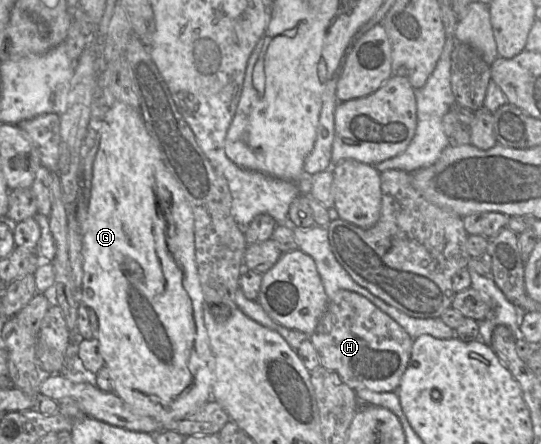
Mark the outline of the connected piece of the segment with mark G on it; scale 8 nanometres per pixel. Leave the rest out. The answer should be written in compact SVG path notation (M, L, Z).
M124 103L109 107L97 126L99 147L93 164L91 194L82 240L82 285L79 301L96 312L99 320L98 340L101 354L113 381L114 393L141 415L159 422L170 422L179 416L195 411L212 397L215 357L204 325L204 296L199 279L195 253L194 216L185 195L165 166L161 154L149 135L139 109Z

